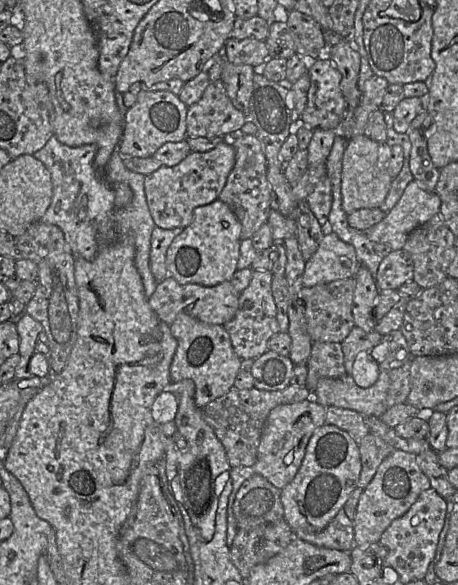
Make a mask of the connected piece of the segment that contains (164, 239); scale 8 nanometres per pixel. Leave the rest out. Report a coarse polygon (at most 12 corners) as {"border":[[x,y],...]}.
{"border":[[155,226],[150,269],[158,283],[170,275],[167,251],[184,228]]}

